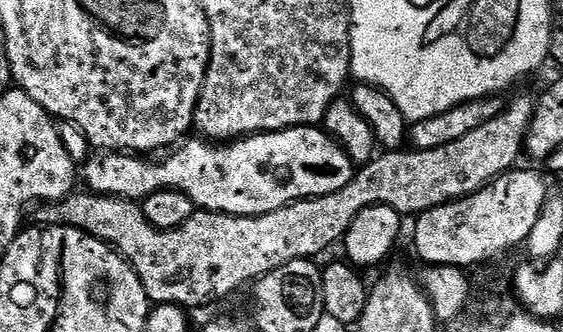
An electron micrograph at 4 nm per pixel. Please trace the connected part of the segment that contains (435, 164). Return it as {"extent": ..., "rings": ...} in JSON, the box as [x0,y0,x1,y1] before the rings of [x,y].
{"extent":[37,95,535,310],"rings":[[[533,95],[518,96],[492,122],[484,122],[484,126],[472,130],[472,134],[464,134],[464,138],[456,138],[449,146],[436,150],[414,148],[410,152],[383,151],[361,165],[344,190],[297,200],[263,216],[229,216],[198,210],[184,226],[161,232],[144,218],[141,203],[75,190],[62,200],[43,203],[37,209],[37,223],[79,228],[115,248],[136,270],[151,305],[176,304],[187,310],[202,308],[232,295],[245,284],[253,285],[288,262],[318,258],[321,252],[328,251],[345,237],[356,214],[368,210],[368,206],[392,206],[403,217],[414,218],[436,206],[476,194],[498,176],[511,171],[521,161],[518,159],[523,159],[535,103]]]}

